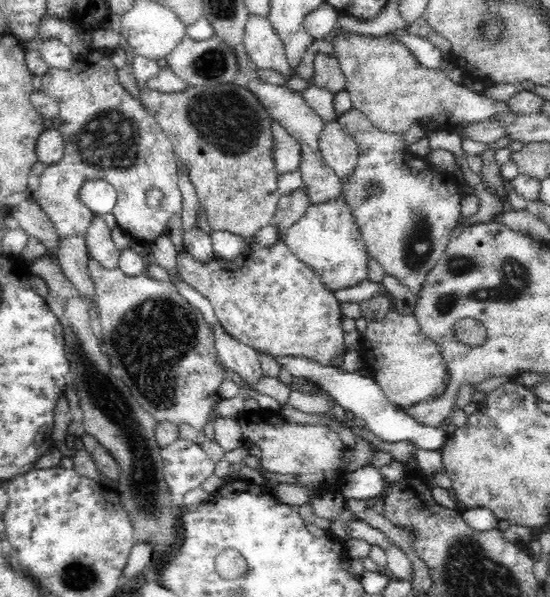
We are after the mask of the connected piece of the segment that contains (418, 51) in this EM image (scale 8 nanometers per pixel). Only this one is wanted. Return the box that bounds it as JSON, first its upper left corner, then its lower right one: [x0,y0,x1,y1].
[393,29,447,69]

